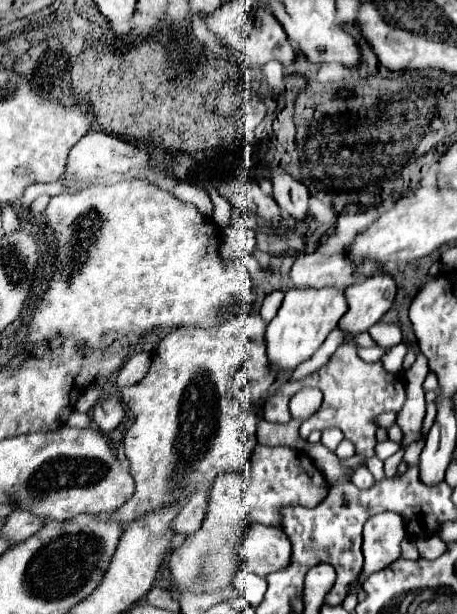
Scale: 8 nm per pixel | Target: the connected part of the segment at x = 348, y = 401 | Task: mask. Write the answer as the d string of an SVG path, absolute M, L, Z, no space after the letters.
M351 344L342 345L334 351L330 361L314 371L312 375L300 379L300 381L290 381L280 385L266 401L262 407L264 419L270 423L288 423L292 419L288 411L288 401L290 397L304 389L304 387L318 387L324 393L322 407L300 425L300 437L308 437L312 431L324 431L328 427L338 427L346 439L350 439L356 445L356 453L362 453L364 459L372 458L376 455L376 423L374 419L382 413L388 411L398 412L402 409L406 401L405 382L400 379L400 375L388 373L382 363L364 363L357 354L357 348Z

